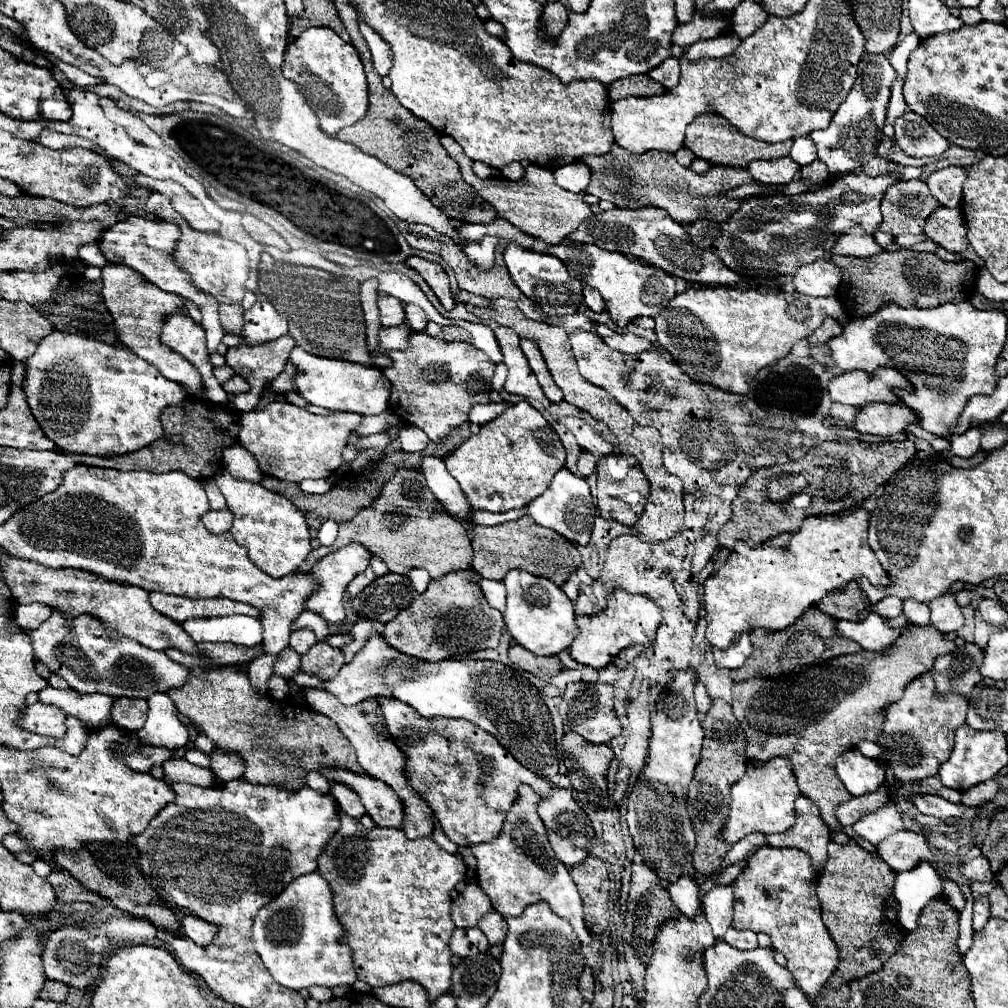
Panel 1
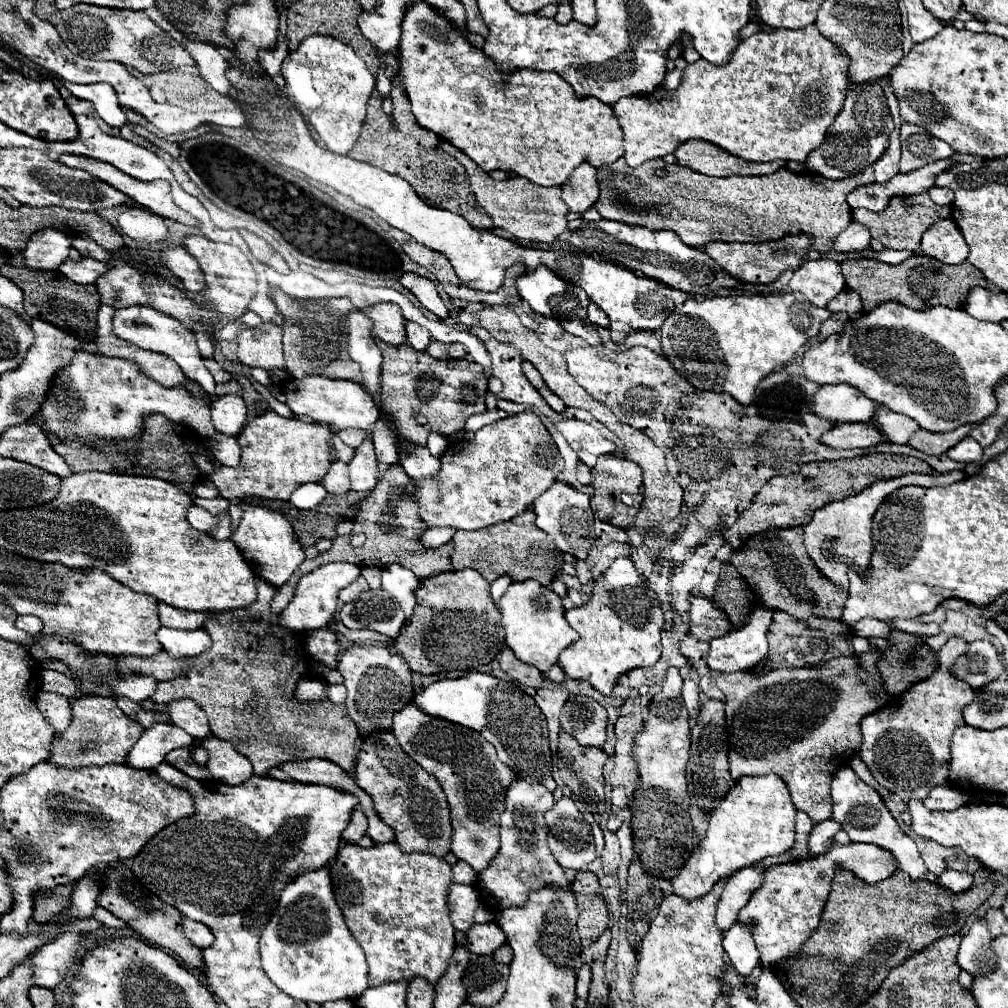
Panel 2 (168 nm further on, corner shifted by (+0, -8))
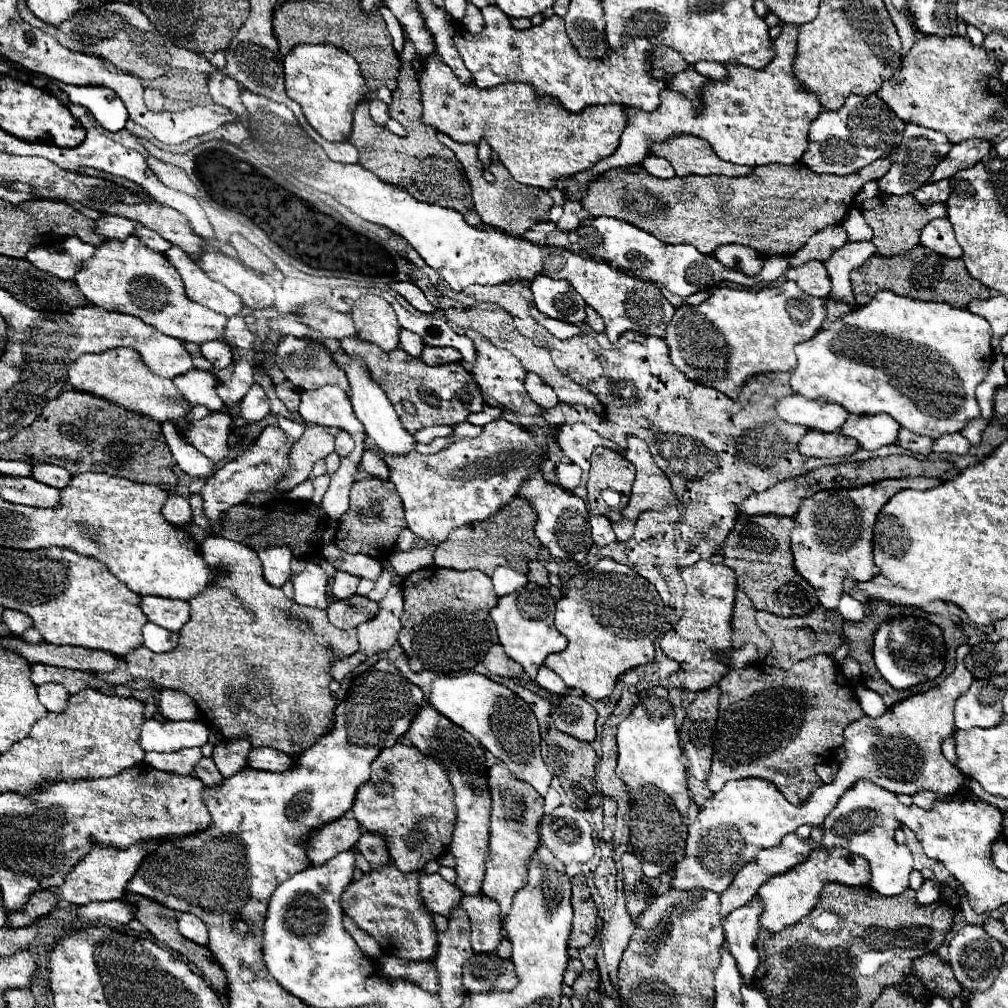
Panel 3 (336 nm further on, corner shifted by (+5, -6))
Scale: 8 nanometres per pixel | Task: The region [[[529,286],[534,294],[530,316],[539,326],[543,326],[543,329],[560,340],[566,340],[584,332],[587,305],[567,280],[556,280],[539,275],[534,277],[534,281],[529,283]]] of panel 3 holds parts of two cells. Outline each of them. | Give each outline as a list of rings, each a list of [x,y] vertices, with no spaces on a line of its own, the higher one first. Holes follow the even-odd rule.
[[[539,275],[529,286],[534,294],[532,305],[541,314],[570,325],[584,326],[587,305],[567,280]]]
[[[532,304],[530,306],[530,316],[532,316],[533,320],[537,322],[539,326],[543,326],[543,329],[548,330],[552,336],[560,340],[566,340],[572,338],[572,336],[577,336],[583,333],[585,329],[584,326],[581,325],[570,325],[567,324],[567,322],[547,318]]]

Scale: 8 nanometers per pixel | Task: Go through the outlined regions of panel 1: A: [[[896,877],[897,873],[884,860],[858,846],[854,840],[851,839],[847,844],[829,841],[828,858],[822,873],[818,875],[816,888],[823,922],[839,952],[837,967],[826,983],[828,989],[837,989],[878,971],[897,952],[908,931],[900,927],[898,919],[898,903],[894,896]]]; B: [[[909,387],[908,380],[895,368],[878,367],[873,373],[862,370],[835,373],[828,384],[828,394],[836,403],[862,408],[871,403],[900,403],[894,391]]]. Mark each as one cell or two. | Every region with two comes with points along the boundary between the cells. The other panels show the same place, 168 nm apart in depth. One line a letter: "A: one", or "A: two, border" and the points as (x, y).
A: one
B: one

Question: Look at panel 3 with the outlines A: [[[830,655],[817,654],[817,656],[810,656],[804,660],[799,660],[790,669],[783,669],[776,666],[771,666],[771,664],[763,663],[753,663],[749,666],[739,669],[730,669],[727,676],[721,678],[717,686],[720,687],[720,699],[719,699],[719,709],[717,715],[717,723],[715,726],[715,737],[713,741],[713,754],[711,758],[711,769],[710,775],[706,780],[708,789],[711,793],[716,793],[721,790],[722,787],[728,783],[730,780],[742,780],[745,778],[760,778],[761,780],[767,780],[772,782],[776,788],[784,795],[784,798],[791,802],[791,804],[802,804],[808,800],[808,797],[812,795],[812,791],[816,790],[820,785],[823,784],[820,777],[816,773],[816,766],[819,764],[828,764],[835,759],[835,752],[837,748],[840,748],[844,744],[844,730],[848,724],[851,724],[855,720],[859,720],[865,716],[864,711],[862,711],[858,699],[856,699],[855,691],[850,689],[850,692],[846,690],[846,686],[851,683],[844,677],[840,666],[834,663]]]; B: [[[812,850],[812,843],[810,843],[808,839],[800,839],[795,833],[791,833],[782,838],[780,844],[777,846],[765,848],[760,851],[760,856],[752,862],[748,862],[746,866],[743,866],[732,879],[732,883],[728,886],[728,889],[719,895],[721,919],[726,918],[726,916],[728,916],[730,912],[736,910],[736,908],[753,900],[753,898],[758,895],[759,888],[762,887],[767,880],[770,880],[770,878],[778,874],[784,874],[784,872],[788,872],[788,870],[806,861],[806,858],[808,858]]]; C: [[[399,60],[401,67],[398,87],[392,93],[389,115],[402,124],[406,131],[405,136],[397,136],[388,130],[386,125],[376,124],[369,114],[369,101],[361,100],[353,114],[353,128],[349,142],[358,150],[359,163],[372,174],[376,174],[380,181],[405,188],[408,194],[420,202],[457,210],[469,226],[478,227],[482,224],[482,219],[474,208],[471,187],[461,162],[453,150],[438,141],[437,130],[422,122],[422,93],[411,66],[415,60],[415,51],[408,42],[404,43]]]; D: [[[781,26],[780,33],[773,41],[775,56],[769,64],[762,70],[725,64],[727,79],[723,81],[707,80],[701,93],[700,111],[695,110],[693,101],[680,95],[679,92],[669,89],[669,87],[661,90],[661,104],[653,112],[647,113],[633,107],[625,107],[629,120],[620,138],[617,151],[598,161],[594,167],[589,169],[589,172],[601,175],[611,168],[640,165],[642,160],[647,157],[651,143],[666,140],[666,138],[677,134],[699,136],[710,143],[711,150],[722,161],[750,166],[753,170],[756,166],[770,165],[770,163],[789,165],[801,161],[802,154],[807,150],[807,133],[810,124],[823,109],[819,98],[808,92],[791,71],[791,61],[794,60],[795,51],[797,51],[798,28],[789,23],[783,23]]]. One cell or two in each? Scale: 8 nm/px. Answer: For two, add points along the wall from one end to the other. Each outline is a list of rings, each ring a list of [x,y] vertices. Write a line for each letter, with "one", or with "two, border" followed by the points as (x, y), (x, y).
A: one
B: one
C: one
D: one

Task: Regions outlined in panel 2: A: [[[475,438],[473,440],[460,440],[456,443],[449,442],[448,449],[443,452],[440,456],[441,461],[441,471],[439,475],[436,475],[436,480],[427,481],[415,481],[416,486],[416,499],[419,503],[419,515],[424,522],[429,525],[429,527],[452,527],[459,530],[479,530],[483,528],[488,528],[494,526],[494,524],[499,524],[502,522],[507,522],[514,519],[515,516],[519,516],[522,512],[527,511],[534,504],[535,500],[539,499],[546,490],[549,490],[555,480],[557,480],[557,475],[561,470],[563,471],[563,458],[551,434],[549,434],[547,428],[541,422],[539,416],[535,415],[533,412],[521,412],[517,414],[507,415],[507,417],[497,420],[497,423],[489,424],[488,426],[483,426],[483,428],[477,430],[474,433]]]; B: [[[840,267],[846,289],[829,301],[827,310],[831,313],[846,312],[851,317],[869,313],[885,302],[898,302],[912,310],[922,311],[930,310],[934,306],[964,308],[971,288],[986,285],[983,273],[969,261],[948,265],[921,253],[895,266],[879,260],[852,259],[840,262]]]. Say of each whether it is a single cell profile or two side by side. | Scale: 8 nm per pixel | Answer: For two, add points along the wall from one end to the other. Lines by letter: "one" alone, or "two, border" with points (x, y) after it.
A: one
B: two, border (846, 289), (848, 288), (858, 295), (862, 312)

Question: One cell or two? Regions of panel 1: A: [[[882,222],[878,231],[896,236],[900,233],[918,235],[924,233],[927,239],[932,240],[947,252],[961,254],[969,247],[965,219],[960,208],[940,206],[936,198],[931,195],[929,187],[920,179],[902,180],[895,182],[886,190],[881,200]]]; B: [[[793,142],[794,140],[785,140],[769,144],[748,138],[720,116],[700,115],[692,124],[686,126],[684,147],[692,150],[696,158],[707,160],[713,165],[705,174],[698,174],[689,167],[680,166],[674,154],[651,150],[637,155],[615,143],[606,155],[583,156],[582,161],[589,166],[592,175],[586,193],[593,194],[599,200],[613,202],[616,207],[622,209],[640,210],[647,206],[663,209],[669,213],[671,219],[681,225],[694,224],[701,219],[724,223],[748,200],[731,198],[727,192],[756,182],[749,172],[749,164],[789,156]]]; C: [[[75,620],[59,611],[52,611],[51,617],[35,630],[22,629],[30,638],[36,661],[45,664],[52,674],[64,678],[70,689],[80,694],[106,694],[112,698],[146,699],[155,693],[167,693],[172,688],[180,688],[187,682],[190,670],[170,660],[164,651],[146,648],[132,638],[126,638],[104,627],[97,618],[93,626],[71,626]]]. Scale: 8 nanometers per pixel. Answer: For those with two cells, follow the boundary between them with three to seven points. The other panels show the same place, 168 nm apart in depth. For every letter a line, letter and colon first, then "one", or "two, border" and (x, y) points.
A: two, border (940, 207), (937, 207), (926, 218), (923, 224), (923, 232)
B: two, border (713, 166), (730, 166), (747, 167)
C: one

